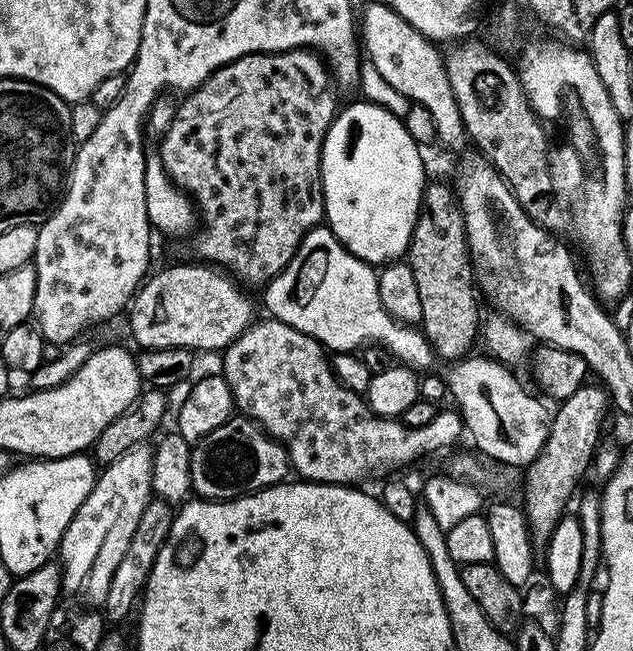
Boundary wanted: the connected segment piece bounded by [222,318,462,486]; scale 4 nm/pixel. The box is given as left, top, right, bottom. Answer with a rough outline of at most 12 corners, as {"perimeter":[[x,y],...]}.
{"perimeter":[[273,318],[223,349],[236,408],[313,484],[356,486],[440,452],[362,410],[326,349]]}

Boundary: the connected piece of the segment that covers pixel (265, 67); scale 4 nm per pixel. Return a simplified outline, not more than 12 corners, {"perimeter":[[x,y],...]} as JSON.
{"perimeter":[[311,50],[179,101],[158,159],[197,257],[264,286],[325,219]]}

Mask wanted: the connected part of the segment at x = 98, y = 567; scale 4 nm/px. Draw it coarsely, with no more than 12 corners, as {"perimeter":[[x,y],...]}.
{"perimeter":[[151,443],[103,465],[58,549],[65,593],[103,605],[153,499]]}

